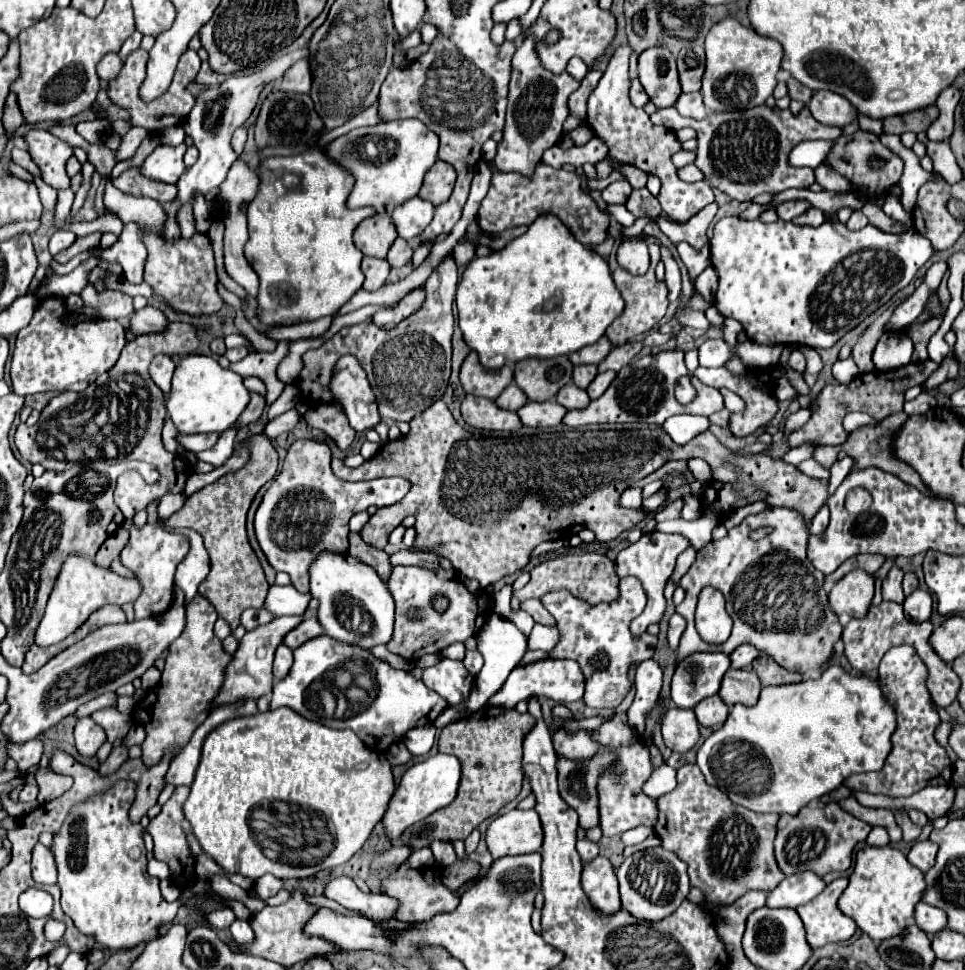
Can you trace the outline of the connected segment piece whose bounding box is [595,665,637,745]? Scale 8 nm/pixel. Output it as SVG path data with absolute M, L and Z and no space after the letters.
M633 665L629 669L629 681L631 681L631 691L625 697L625 701L617 707L617 713L613 719L605 721L595 733L599 733L599 741L607 741L607 745L625 745L627 741L631 741L631 727L627 725L627 715L625 711L629 709L633 695L635 695L635 685L633 685L633 677L635 677L635 669L637 665Z

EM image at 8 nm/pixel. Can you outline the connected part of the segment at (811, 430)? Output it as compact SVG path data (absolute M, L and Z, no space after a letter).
M927 359L923 363L909 363L905 367L893 369L893 371L871 371L871 373L861 373L857 375L851 383L841 385L841 383L831 383L825 385L823 391L813 399L811 405L811 419L795 433L789 437L789 447L799 447L803 443L811 445L843 445L849 439L849 433L843 429L843 417L847 411L865 411L871 415L875 421L881 421L893 413L903 411L903 393L909 387L915 387L923 383L931 373L939 369L939 363Z

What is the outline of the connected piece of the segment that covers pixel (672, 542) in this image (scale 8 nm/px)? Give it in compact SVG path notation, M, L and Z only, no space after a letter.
M649 533L649 535L643 535L637 543L631 543L629 547L625 547L615 563L617 563L617 575L619 577L625 577L625 575L635 575L641 579L643 587L645 587L645 593L647 593L647 607L643 609L643 613L639 617L635 617L631 621L631 633L635 637L639 637L641 633L645 633L647 625L651 623L657 623L661 621L663 617L663 611L665 611L665 597L663 597L663 587L667 583L667 579L671 577L673 573L673 567L675 567L675 559L681 551L685 551L689 547L689 541L681 535L671 535L671 533Z

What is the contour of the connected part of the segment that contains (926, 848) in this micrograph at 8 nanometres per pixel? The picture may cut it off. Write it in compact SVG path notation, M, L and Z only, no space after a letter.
M915 841L907 859L909 863L913 863L917 869L921 869L923 873L935 863L935 853L937 853L937 845L931 841Z

